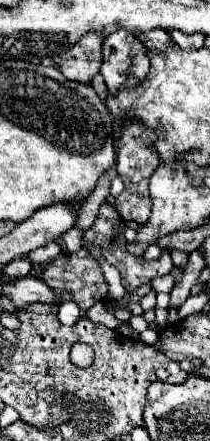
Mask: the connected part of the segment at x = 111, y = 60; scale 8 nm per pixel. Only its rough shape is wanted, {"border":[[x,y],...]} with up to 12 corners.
{"border":[[120,30],[104,40],[100,72],[112,96],[128,74],[148,76],[148,52]]}

